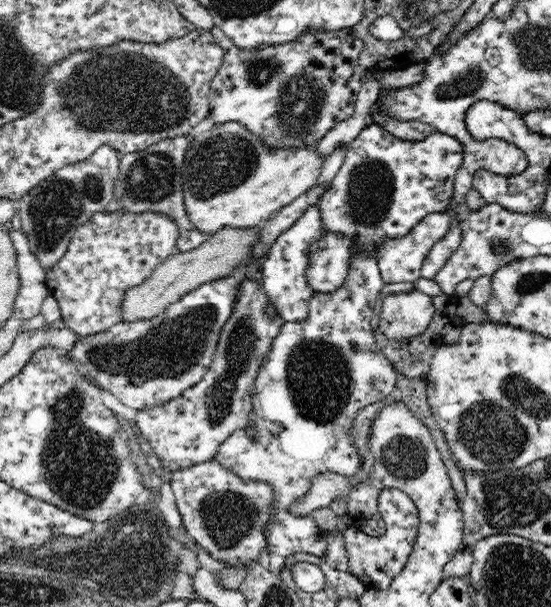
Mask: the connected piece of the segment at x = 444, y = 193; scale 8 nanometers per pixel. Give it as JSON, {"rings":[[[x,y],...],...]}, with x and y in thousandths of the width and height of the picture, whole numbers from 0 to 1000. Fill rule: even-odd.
{"rings":[[[673,204],[655,214],[655,219],[648,222],[641,232],[632,236],[632,245],[626,249],[626,259],[621,262],[619,275],[612,283],[612,288],[604,293],[604,298],[593,305],[593,311],[583,320],[577,328],[577,348],[581,348],[581,361],[584,374],[593,384],[604,384],[621,387],[621,390],[635,392],[646,404],[646,418],[639,420],[635,427],[633,450],[628,453],[626,466],[612,474],[612,479],[597,483],[577,483],[572,481],[564,494],[561,496],[561,519],[544,530],[517,530],[510,539],[510,549],[495,558],[495,568],[492,568],[479,596],[468,608],[465,623],[461,624],[463,641],[454,651],[457,659],[457,682],[463,690],[463,700],[466,712],[470,713],[470,723],[459,725],[446,717],[445,707],[430,707],[412,720],[412,723],[397,735],[394,750],[388,753],[399,766],[408,773],[416,774],[417,779],[425,779],[428,786],[439,789],[439,792],[481,792],[490,796],[495,804],[497,822],[494,832],[494,850],[486,855],[483,867],[479,868],[479,880],[485,890],[485,908],[481,913],[472,914],[472,926],[477,934],[492,939],[492,942],[505,947],[517,928],[517,919],[523,914],[537,911],[557,911],[588,918],[593,904],[593,890],[590,875],[586,875],[575,863],[574,858],[563,852],[563,847],[550,848],[550,852],[535,852],[532,847],[523,843],[523,832],[537,822],[548,820],[555,815],[559,802],[566,797],[566,789],[581,779],[597,776],[612,778],[626,784],[642,784],[652,771],[657,768],[657,756],[650,748],[648,738],[641,733],[639,722],[639,694],[644,684],[662,674],[673,671],[677,666],[695,662],[699,657],[706,657],[706,651],[717,644],[717,628],[721,628],[721,613],[715,610],[713,600],[697,586],[697,582],[688,577],[684,570],[684,560],[681,560],[679,547],[672,535],[673,522],[677,522],[677,507],[686,493],[686,488],[699,471],[691,450],[690,440],[681,430],[684,422],[684,407],[691,405],[691,400],[706,399],[706,394],[719,394],[742,387],[750,379],[750,374],[757,372],[773,356],[786,351],[800,351],[800,348],[813,348],[815,331],[822,325],[822,305],[826,288],[833,282],[837,270],[840,269],[840,249],[842,242],[835,231],[826,224],[817,224],[800,217],[789,217],[777,222],[764,232],[731,232],[717,224],[710,216],[702,216],[695,208],[688,204]]]}

